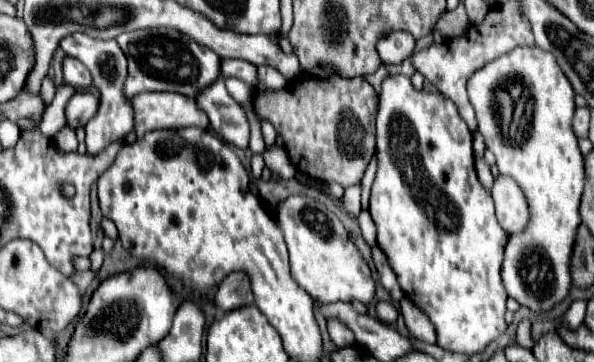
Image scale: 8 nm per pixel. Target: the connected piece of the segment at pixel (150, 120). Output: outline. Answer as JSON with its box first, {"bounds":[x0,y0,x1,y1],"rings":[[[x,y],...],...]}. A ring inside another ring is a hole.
{"bounds":[131,91,209,137],"rings":[[[149,91],[131,99],[135,109],[135,131],[143,137],[155,129],[199,127],[209,129],[209,119],[195,107],[195,99],[167,91]]]}

